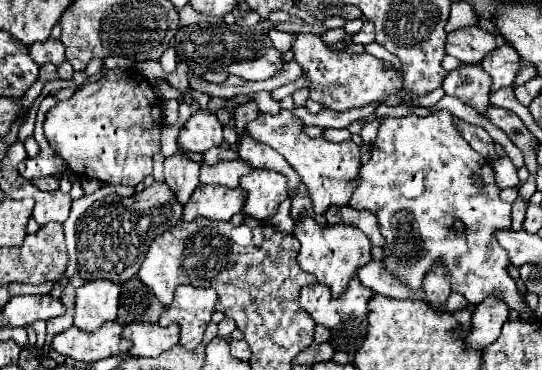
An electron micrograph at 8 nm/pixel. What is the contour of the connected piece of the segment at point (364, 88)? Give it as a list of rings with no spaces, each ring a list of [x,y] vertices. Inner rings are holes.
[[[298,34],[292,44],[294,60],[304,68],[306,76],[312,80],[310,98],[320,102],[324,108],[344,112],[350,108],[360,108],[368,104],[382,104],[388,96],[402,88],[402,72],[394,66],[386,66],[384,60],[370,54],[348,54],[340,50],[330,50],[316,34]]]

